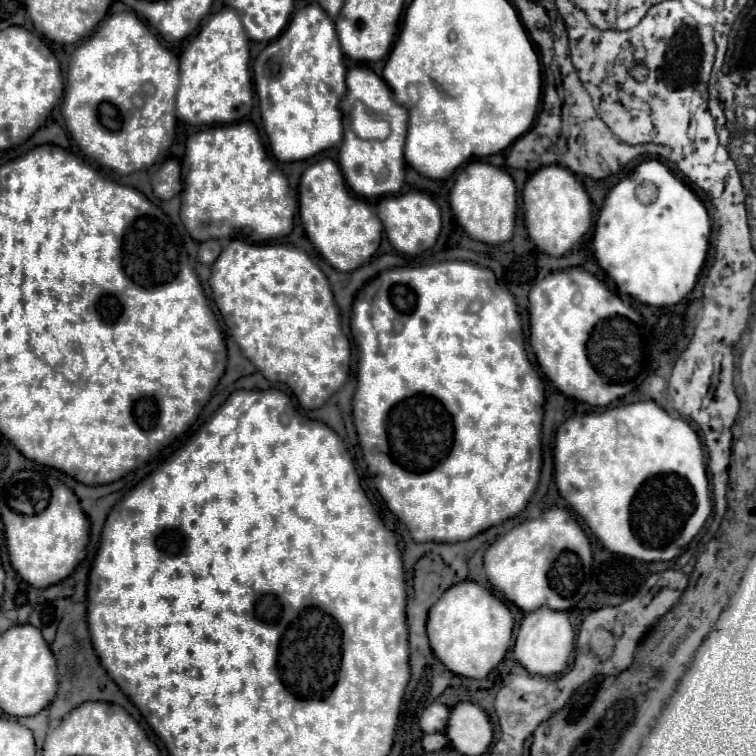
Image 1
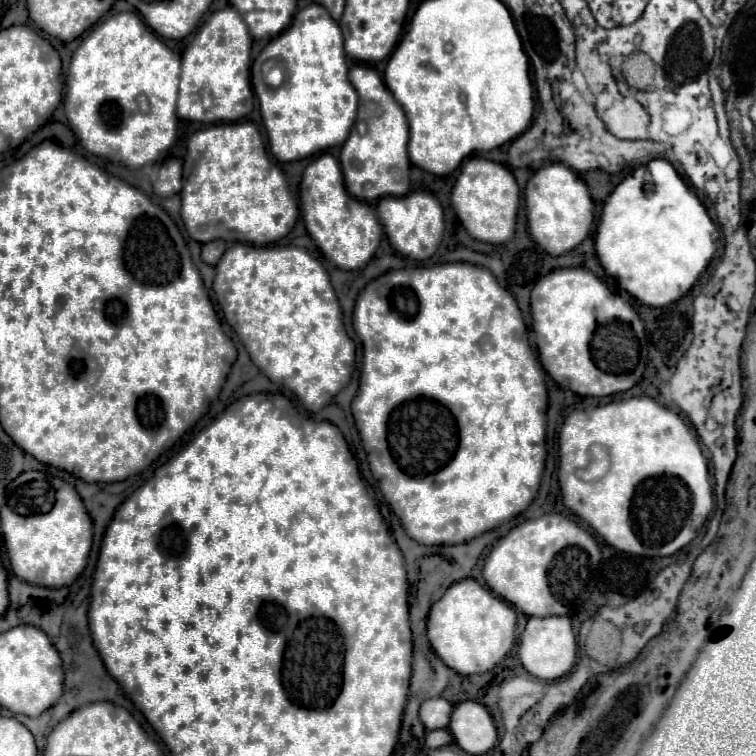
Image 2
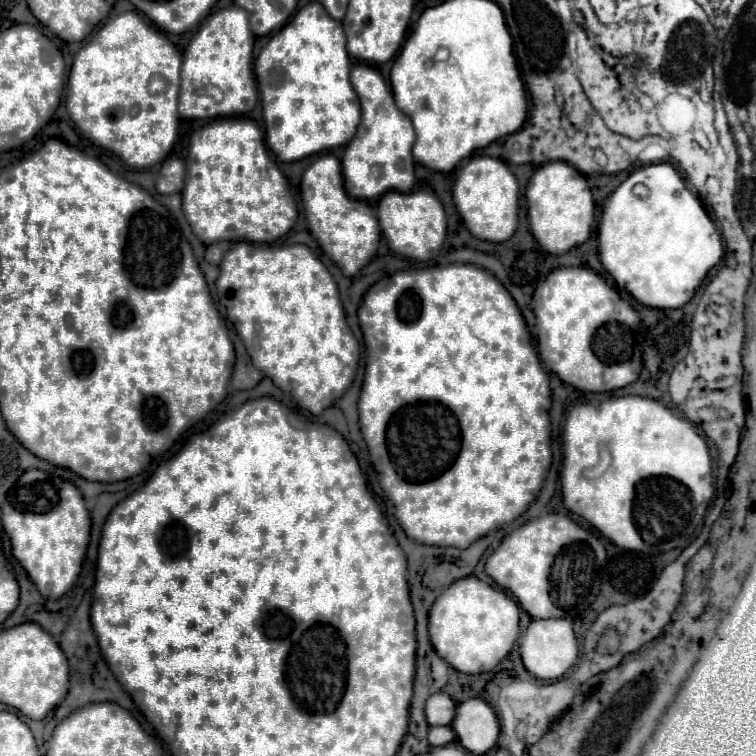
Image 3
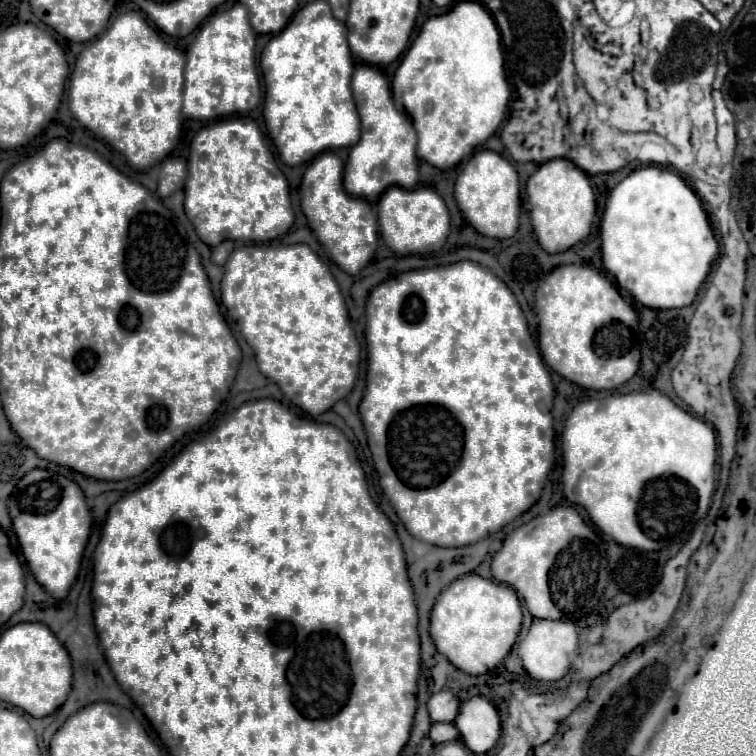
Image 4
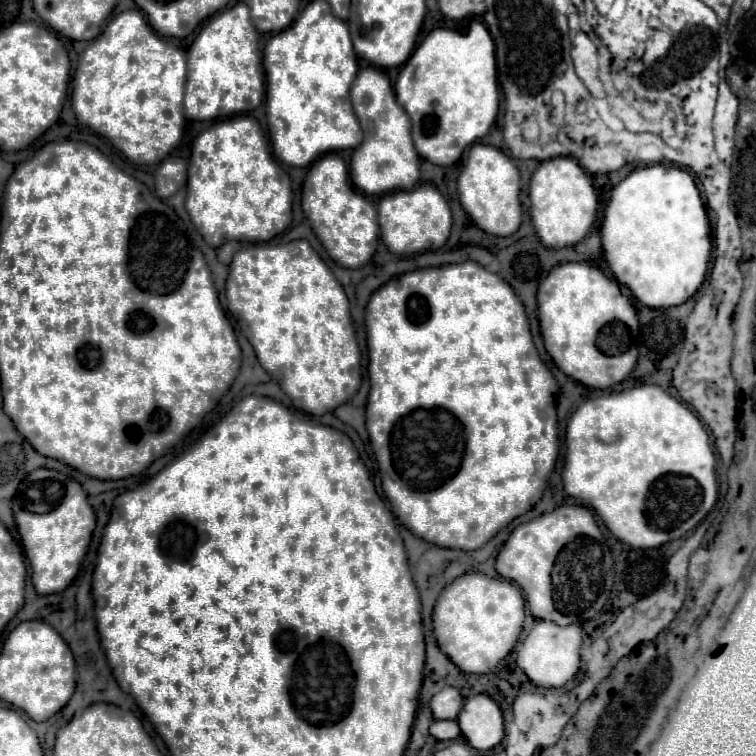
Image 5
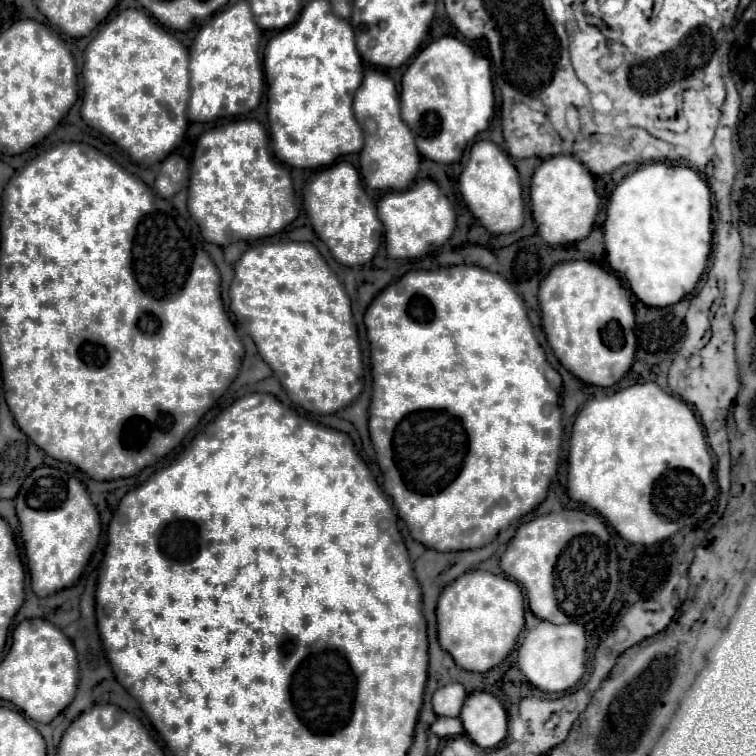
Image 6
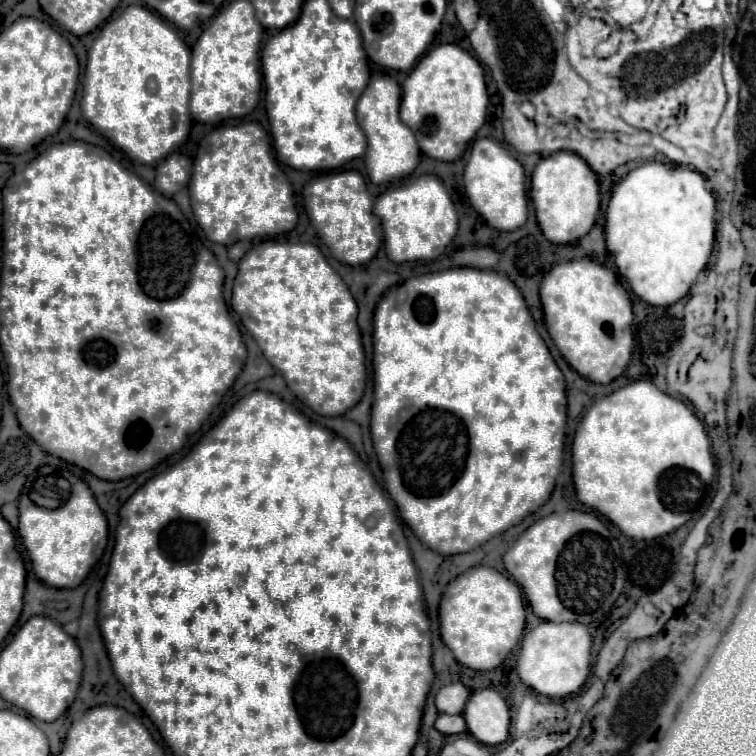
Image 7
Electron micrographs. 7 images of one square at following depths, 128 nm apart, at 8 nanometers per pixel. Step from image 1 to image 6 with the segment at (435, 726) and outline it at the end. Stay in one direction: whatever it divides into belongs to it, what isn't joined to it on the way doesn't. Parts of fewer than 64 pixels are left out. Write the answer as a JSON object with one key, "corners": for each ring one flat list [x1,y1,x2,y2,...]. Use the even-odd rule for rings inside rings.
{"corners":[[448,684,434,692,432,706,436,716,458,716,466,700,466,690,462,684]]}

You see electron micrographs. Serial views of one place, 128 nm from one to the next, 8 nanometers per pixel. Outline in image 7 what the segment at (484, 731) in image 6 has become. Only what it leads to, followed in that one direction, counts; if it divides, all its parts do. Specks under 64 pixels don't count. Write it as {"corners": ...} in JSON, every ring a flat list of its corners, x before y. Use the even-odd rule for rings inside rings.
{"corners":[[484,688,474,692,462,712,468,732,482,744,495,746,508,738,508,704,500,692]]}

